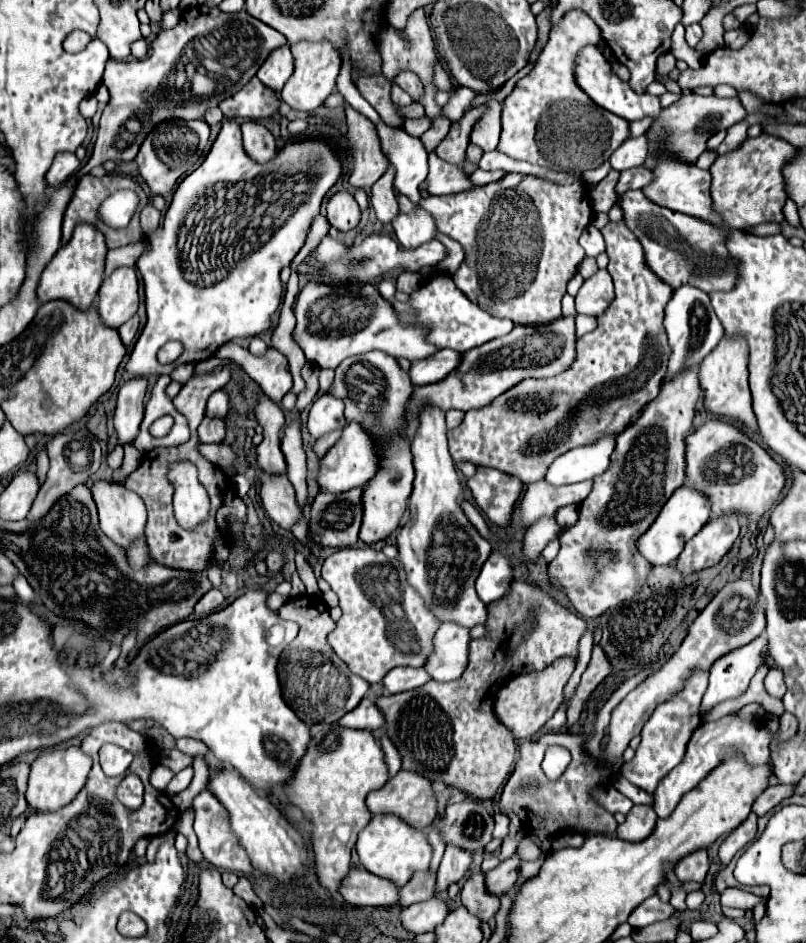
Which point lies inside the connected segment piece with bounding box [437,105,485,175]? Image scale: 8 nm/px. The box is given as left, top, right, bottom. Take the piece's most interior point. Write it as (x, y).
(452, 149)

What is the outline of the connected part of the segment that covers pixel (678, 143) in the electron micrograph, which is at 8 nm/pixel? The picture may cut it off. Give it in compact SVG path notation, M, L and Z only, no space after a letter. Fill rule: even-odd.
M697 93L681 95L677 103L661 111L657 123L648 130L649 157L645 161L645 167L653 170L654 152L657 151L657 147L667 149L671 155L683 155L683 159L691 159L691 163L695 163L697 157L705 151L711 135L715 135L717 131L729 129L731 125L743 121L745 117L747 117L747 111L737 97L721 99L717 95L709 95L709 97L703 97Z

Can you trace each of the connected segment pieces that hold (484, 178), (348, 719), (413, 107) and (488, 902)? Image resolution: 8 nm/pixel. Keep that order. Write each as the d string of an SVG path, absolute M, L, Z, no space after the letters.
M477 169L470 177L470 181L474 185L487 185L491 181L497 181L505 175L505 171L483 171L483 169Z
M371 697L363 698L359 703L359 707L355 707L355 711L347 713L339 725L343 727L351 727L351 729L371 729L377 731L385 725L385 717L383 711L375 705L375 701Z
M413 102L408 106L399 106L399 113L403 115L404 121L407 119L420 118L425 115L425 110L420 103Z
M473 873L463 889L461 889L461 899L465 903L471 903L471 905L465 905L473 915L479 915L479 919L483 921L489 921L495 917L497 909L499 909L499 897L491 895L487 891L487 885L485 885L485 875L483 873Z

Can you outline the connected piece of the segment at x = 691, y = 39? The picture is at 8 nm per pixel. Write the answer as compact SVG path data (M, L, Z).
M693 23L693 25L687 27L687 31L685 31L685 41L687 41L687 45L695 47L701 37L703 37L703 31L701 31L701 25L699 25L699 23Z

